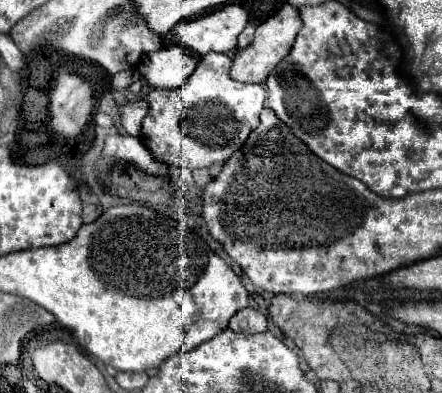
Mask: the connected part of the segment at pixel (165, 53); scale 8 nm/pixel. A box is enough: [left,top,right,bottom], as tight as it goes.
[137,44,197,88]

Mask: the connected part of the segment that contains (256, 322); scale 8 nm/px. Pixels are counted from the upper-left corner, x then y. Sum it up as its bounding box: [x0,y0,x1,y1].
[229,308,267,334]

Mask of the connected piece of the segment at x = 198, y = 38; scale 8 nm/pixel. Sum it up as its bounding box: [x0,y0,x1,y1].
[175,4,249,54]

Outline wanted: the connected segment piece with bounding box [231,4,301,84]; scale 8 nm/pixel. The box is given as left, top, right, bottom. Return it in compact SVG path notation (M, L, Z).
M285 4L275 16L271 16L267 22L257 26L255 38L253 38L253 42L247 48L235 52L233 64L231 64L231 78L237 80L237 82L257 82L257 84L263 84L267 74L289 54L289 50L291 50L299 30L301 30L299 10L295 6L291 6L291 4Z

